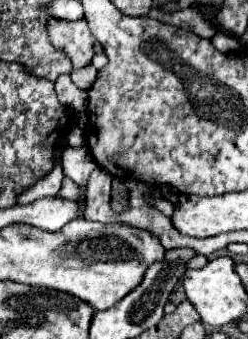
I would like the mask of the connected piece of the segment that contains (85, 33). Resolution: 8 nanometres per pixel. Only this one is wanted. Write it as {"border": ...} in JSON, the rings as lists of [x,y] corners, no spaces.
{"border":[[[51,17],[47,21],[47,33],[51,45],[71,59],[73,69],[89,65],[95,57],[95,37],[91,35],[85,19],[65,21]]]}

